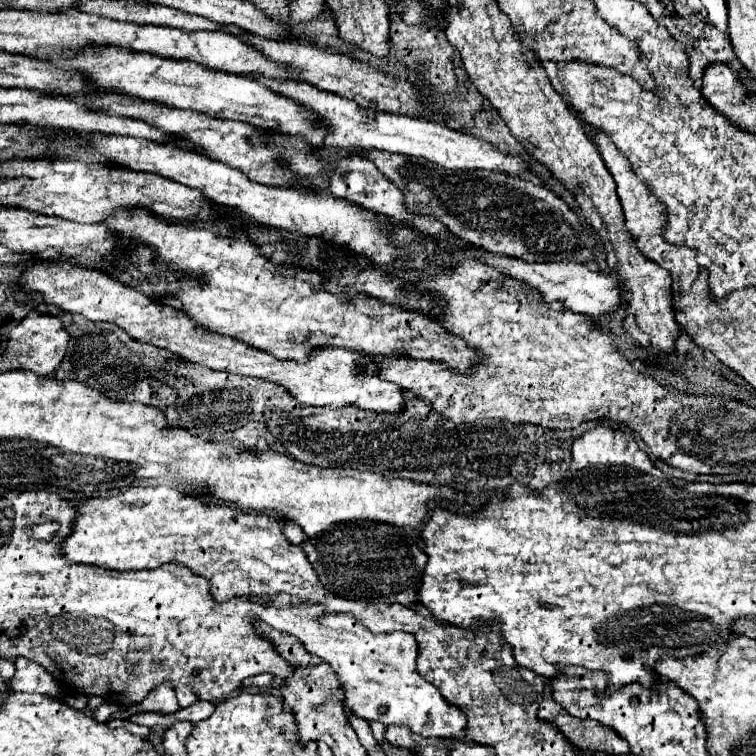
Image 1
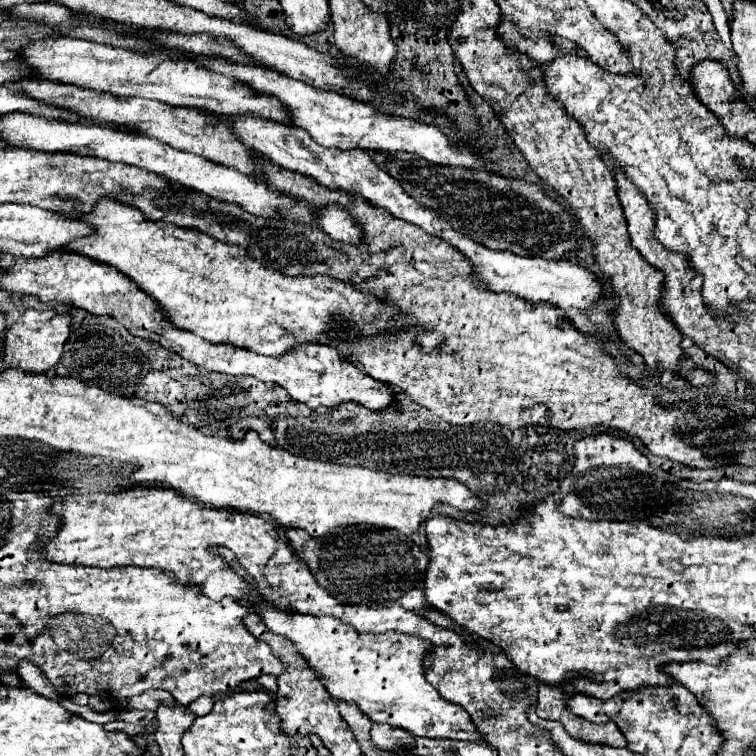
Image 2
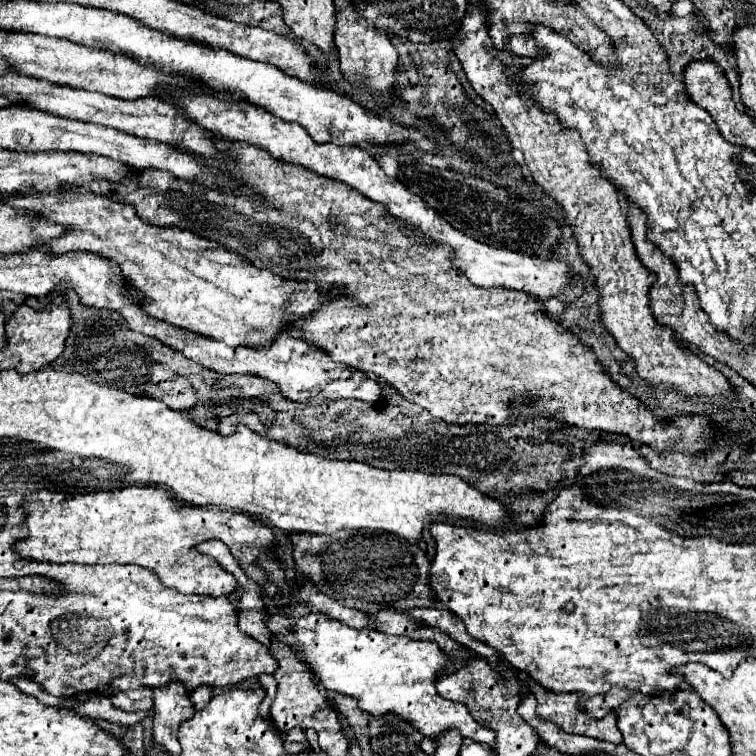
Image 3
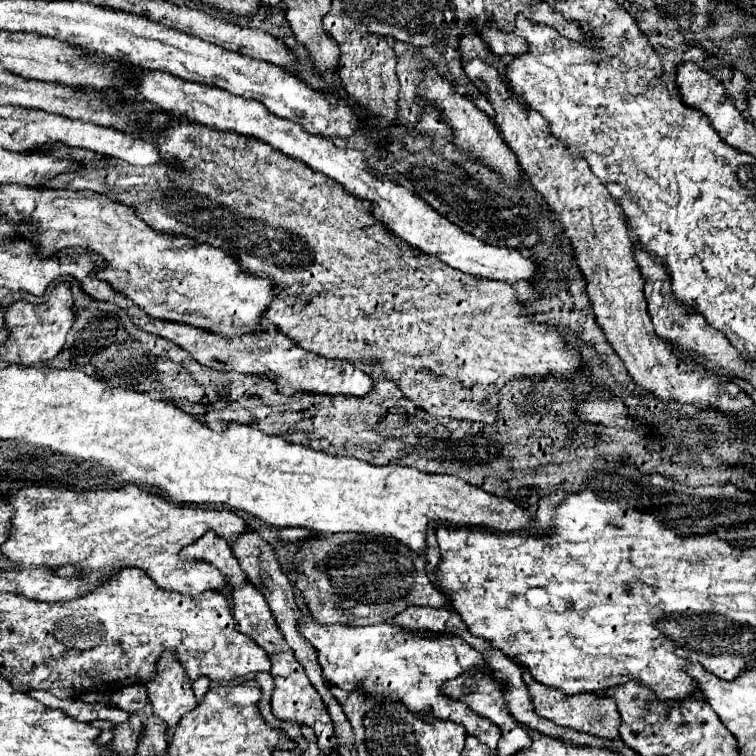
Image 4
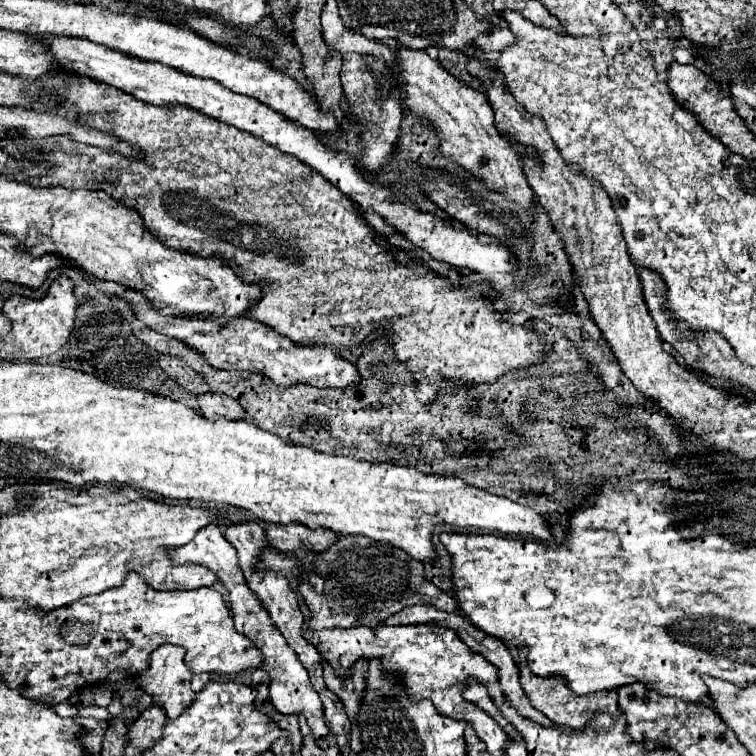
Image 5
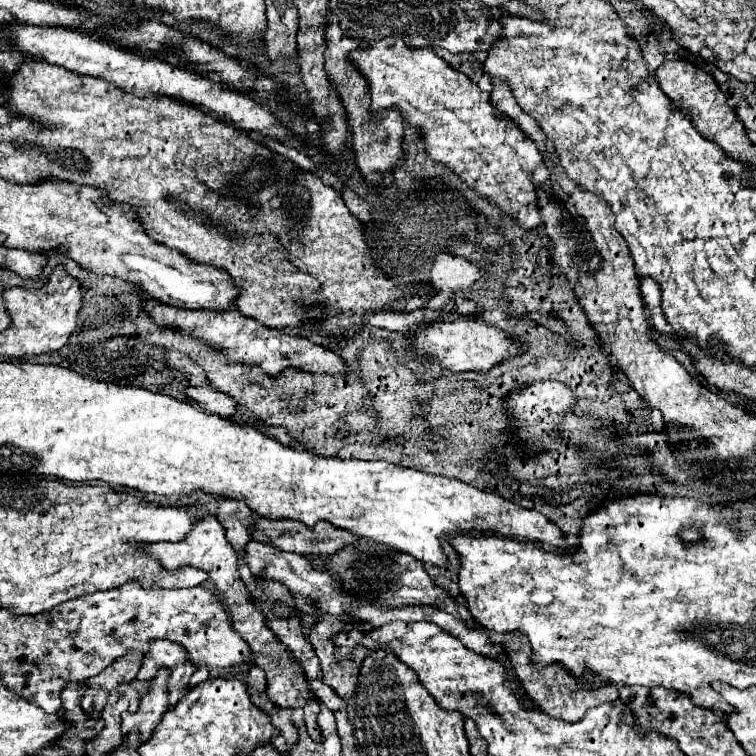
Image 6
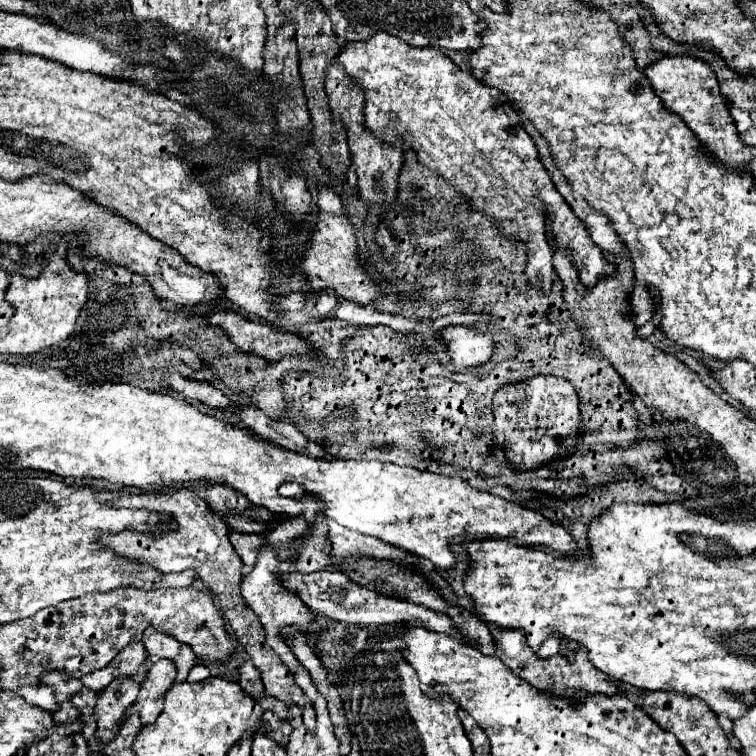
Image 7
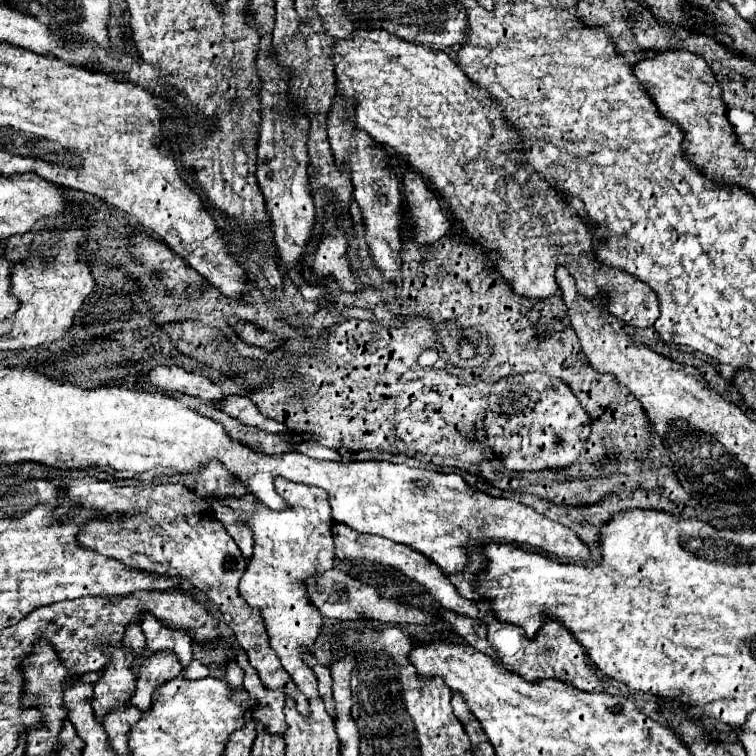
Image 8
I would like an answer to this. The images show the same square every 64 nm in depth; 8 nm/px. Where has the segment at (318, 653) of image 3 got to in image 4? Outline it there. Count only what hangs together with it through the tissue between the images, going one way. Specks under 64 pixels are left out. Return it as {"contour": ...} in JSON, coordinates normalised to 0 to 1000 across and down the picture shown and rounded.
{"contour":[[[413,820],[397,825],[397,839],[421,860],[421,876],[426,881],[429,897],[437,905],[450,907],[455,913],[479,907],[481,915],[489,915],[495,921],[529,926],[540,939],[550,944],[574,942],[574,950],[611,958],[619,971],[630,974],[651,995],[656,995],[661,963],[646,950],[624,942],[614,929],[587,921],[582,915],[587,902],[619,889],[619,884],[635,884],[635,889],[651,892],[640,878],[635,862],[622,857],[606,841],[532,833],[519,825],[497,825],[481,831],[450,825],[423,828]]]}

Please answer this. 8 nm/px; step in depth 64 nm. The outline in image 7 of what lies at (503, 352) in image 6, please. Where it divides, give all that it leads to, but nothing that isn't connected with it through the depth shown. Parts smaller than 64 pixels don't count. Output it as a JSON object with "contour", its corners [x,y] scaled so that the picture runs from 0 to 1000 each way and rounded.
{"contour":[[[590,431],[585,439],[595,460],[595,476],[603,484],[632,484],[651,468],[653,452],[643,442],[619,437],[616,431]]]}

